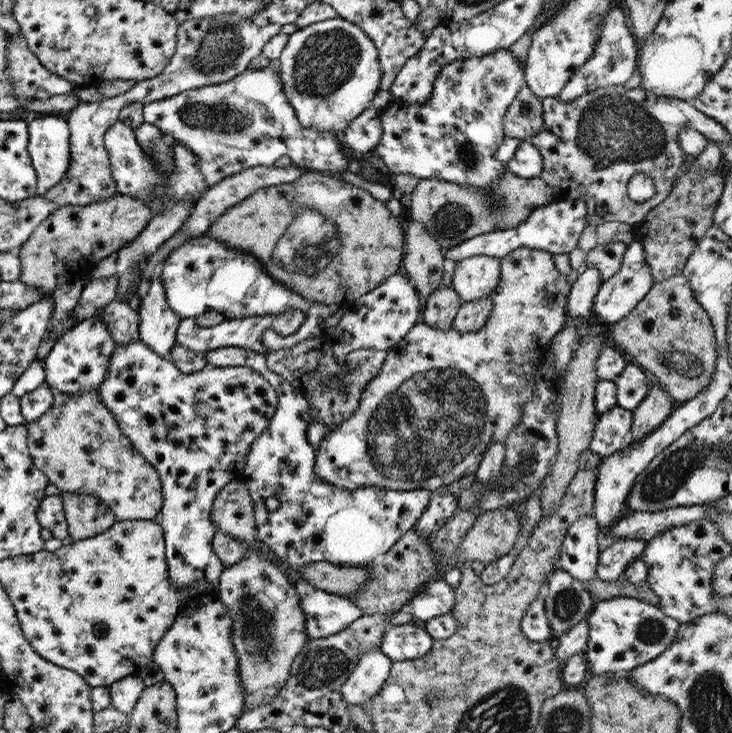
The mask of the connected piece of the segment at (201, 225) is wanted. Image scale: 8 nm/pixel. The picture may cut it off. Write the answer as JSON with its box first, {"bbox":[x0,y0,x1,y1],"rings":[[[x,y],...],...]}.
{"bbox":[184,166,304,238],"rings":[[[257,166],[247,168],[237,172],[236,174],[223,178],[220,182],[209,186],[205,193],[197,200],[189,218],[184,223],[184,236],[196,238],[203,236],[205,230],[215,221],[216,217],[224,214],[224,211],[236,203],[242,202],[256,190],[262,187],[277,186],[280,184],[288,184],[298,180],[303,175],[304,171],[298,166],[288,166],[287,168],[272,166]]]}

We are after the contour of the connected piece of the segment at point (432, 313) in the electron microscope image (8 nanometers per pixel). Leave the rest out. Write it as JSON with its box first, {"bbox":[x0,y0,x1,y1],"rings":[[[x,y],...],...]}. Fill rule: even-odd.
{"bbox":[423,285,461,329],"rings":[[[440,285],[427,298],[423,321],[435,329],[452,328],[461,303],[458,293],[452,287]]]}

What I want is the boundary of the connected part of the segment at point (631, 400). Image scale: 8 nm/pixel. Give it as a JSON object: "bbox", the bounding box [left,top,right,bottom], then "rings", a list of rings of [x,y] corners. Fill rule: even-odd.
{"bbox":[616,364,650,411],"rings":[[[628,364],[616,380],[617,405],[633,411],[650,392],[650,375],[636,364]]]}

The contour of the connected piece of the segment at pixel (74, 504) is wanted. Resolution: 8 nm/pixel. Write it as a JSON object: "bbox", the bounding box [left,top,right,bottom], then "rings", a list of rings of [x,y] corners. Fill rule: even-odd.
{"bbox":[57,493,116,538],"rings":[[[57,493],[63,502],[70,538],[92,538],[108,530],[116,521],[116,515],[108,505],[102,504],[92,494]]]}

